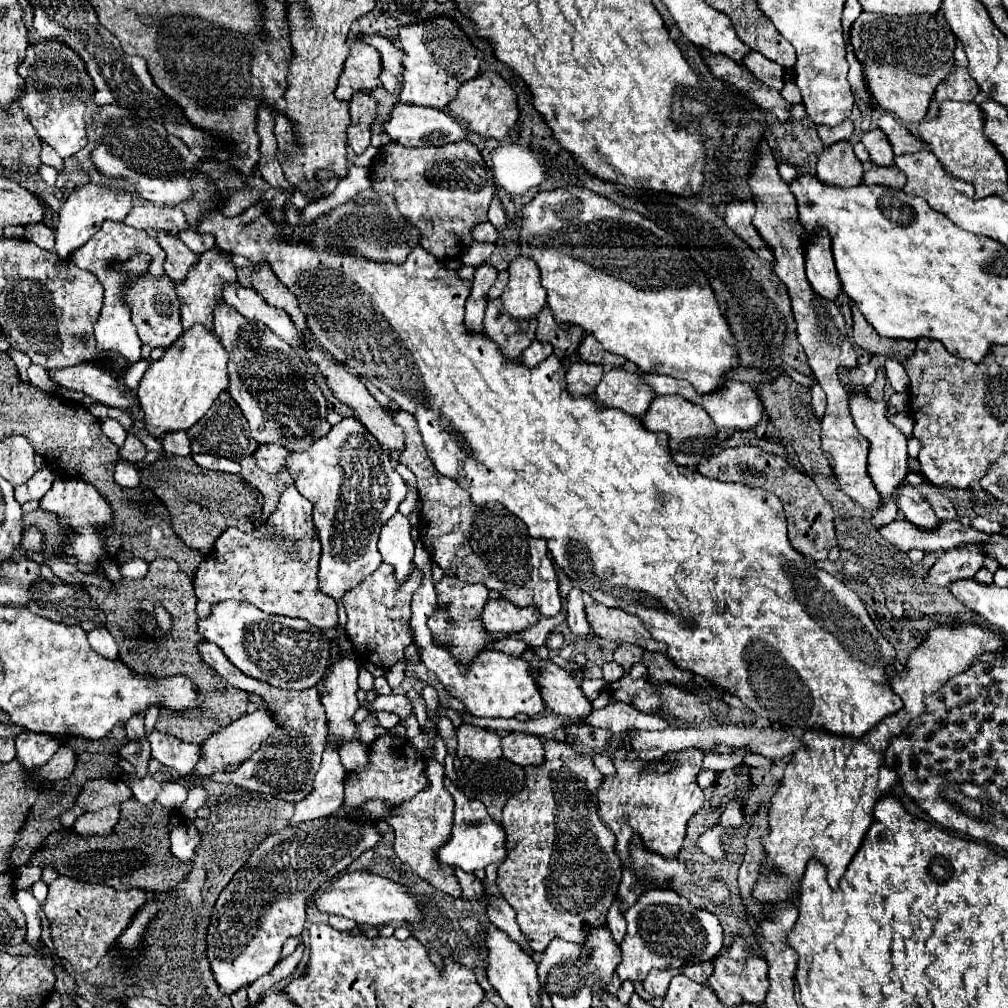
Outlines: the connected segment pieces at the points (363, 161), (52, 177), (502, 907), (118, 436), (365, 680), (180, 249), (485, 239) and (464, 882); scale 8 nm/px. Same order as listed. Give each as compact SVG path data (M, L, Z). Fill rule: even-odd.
M348 147L348 161L354 163L354 165L360 165L360 167L368 167L372 163L372 159L376 157L376 147L368 147L362 155L354 155L354 151Z
M40 163L40 165L38 165L38 171L36 171L34 175L38 175L48 187L54 187L54 185L56 185L56 177L58 177L58 173L56 173L56 169L50 167L50 165Z
M488 897L488 919L492 921L492 925L496 925L500 931L504 931L514 943L518 943L522 947L524 953L534 955L534 951L528 945L528 939L522 935L516 919L514 919L514 909L504 901L504 899L496 899L496 897Z
M102 419L102 431L108 439L112 439L118 447L124 445L124 439L126 439L126 431L120 427L118 421L114 419Z
M363 666L359 667L358 685L365 692L370 691L374 688L373 686L374 677L367 671Z
M156 231L156 241L166 251L166 261L164 261L166 275L174 281L182 281L186 277L190 265L194 265L198 257L174 233Z
M480 223L480 227L472 229L472 237L482 243L494 243L498 239L498 231L492 223Z
M456 869L454 873L456 873L456 877L460 881L460 887L462 887L462 899L472 901L472 899L484 897L484 885L474 873L464 873L460 869Z

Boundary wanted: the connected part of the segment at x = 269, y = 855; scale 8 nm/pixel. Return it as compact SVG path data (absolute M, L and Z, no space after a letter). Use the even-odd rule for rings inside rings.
M346 817L298 823L266 837L224 887L212 911L208 957L220 989L230 995L270 973L280 961L286 939L302 933L310 897L380 837L376 825L346 821Z

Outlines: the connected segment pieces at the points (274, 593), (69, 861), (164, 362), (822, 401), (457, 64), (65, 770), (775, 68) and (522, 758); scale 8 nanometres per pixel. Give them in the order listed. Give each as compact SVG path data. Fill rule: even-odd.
M290 485L282 489L278 509L268 519L268 523L260 525L260 531L242 533L238 529L228 529L224 535L218 537L214 553L206 555L194 577L194 589L198 597L196 615L198 619L206 619L216 603L226 599L236 599L236 601L252 603L266 613L298 617L298 619L306 619L308 623L320 629L332 629L338 623L338 613L336 613L338 607L330 595L318 589L318 561L320 561L320 541L312 521L312 505L296 491L294 485Z
M130 797L122 803L120 821L108 837L80 839L74 831L64 837L64 831L52 833L32 855L30 863L38 867L56 867L60 875L88 883L104 883L122 889L144 889L148 893L168 893L184 883L192 871L192 861L180 861L170 851L170 829L184 823L184 815L176 809L166 809L158 801L142 805Z
M200 323L184 331L180 339L176 339L176 343L166 349L164 357L148 367L138 385L136 395L142 405L142 421L148 433L158 439L166 431L186 431L200 417L204 417L218 395L228 387L226 363L228 351L214 331L206 329Z
M818 383L812 387L812 409L814 409L816 419L822 421L824 411L826 411L826 395L824 395L824 391L820 389Z
M434 15L408 25L400 25L398 41L406 51L404 85L398 101L412 101L412 105L444 109L452 101L452 97L456 97L456 89L476 77L480 61L484 57L484 53L468 39L460 23L446 15Z
M60 745L60 749L38 771L38 775L42 779L48 779L48 781L60 781L60 777L70 777L70 773L74 771L74 765L76 765L76 753L70 747Z
M750 51L742 63L740 63L744 69L748 69L758 81L762 81L764 85L780 91L782 85L784 85L784 67L780 67L778 63L766 59L762 53L756 53L756 51Z
M508 733L502 737L502 751L506 759L512 759L512 763L518 763L522 767L528 765L540 765L542 759L542 739L538 735L528 733Z

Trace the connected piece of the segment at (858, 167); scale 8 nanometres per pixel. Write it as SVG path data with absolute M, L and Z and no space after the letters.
M838 141L826 147L816 165L816 177L820 181L840 187L852 187L862 181L862 163L854 155L854 145L850 141Z

